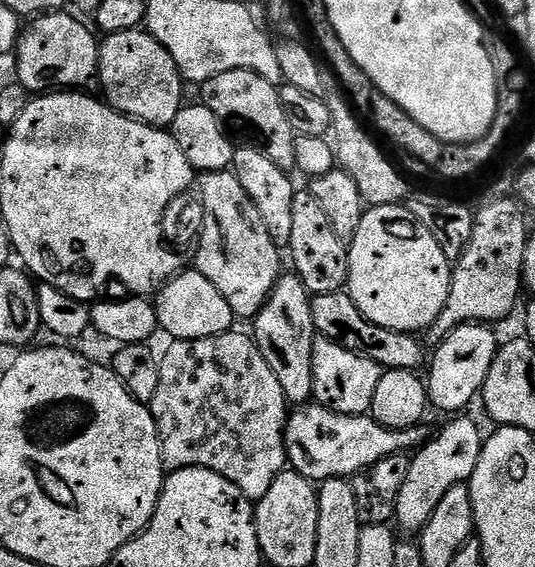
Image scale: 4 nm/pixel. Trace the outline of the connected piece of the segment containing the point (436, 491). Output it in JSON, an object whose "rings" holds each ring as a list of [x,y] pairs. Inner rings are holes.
{"rings":[[[466,418],[451,419],[454,421],[435,440],[434,437],[427,439],[426,443],[413,453],[410,469],[408,470],[408,478],[404,482],[404,490],[400,490],[400,498],[396,506],[396,524],[399,529],[402,527],[406,531],[403,533],[421,533],[422,527],[428,522],[428,518],[432,518],[432,510],[436,510],[436,506],[440,506],[440,498],[444,498],[444,494],[448,494],[448,490],[452,490],[452,486],[465,484],[474,475],[476,462],[482,453],[484,432],[478,429],[476,421],[462,419]]]}

